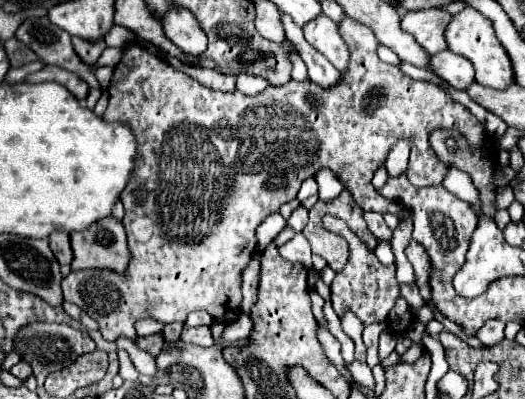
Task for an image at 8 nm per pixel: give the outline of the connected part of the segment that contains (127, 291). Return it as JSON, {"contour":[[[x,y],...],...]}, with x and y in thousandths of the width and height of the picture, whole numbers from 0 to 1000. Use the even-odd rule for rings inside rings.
{"contour":[[[653,43],[646,58],[646,88],[661,108],[669,143],[665,168],[650,183],[642,213],[615,223],[592,198],[554,198],[547,213],[509,218],[490,238],[406,228],[330,173],[318,153],[261,108],[234,123],[230,153],[223,158],[204,223],[208,268],[196,298],[204,308],[246,313],[261,348],[257,424],[230,484],[238,514],[234,564],[242,574],[250,654],[238,684],[219,684],[211,674],[158,674],[135,679],[116,709],[124,754],[166,779],[189,810],[189,830],[200,850],[219,855],[227,840],[257,850],[257,805],[280,794],[310,810],[352,810],[352,794],[371,774],[394,774],[413,805],[440,805],[448,794],[440,784],[451,784],[459,759],[459,679],[470,669],[490,614],[490,564],[520,529],[531,529],[539,509],[562,499],[573,459],[600,444],[604,424],[623,419],[638,429],[642,449],[691,529],[714,529],[726,539],[749,534],[764,544],[768,524],[756,509],[737,504],[707,464],[714,424],[733,409],[749,358],[760,348],[783,348],[775,444],[794,471],[840,464],[855,424],[855,414],[829,393],[817,363],[813,343],[825,323],[870,323],[897,363],[920,363],[928,348],[924,318],[893,273],[867,258],[840,218],[813,203],[790,203],[718,143],[722,103],[703,68]],[[276,529],[295,554],[299,584],[291,584],[288,604],[261,609],[246,564]]]}

